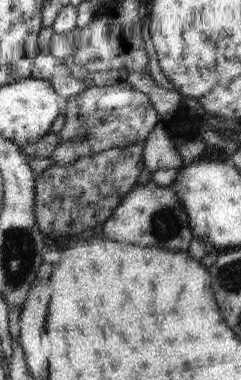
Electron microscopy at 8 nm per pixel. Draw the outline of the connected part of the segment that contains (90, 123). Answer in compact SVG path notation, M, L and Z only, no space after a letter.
M125 81L105 86L94 84L66 100L68 106L64 111L64 127L57 132L60 143L49 156L56 166L68 166L79 157L92 156L110 148L132 146L147 138L150 131L162 121L148 95Z

